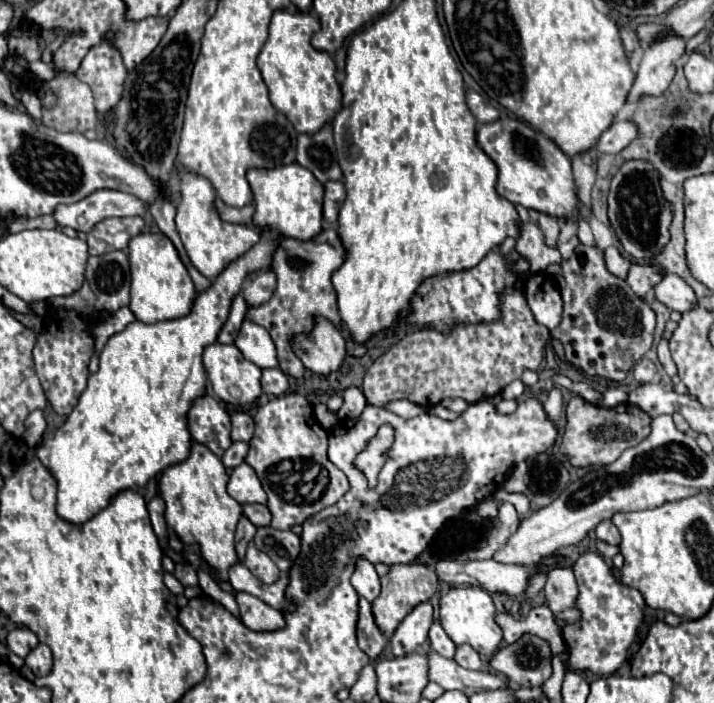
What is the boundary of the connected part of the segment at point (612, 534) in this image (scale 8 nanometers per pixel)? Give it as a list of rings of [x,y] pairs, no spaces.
[[[602,521],[602,523],[596,527],[596,537],[598,537],[598,541],[602,541],[602,543],[620,547],[620,533],[618,533],[618,529],[612,525],[612,521]]]

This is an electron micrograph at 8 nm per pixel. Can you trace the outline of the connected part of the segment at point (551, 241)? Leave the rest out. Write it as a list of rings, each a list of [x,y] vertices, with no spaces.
[[[530,209],[530,219],[544,231],[544,239],[546,239],[546,245],[554,247],[556,245],[556,237],[558,237],[558,223],[554,217],[546,215],[546,213],[540,213],[540,211],[534,211]]]

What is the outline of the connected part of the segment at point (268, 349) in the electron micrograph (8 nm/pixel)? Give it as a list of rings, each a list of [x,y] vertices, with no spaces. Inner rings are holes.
[[[244,319],[234,345],[242,351],[242,355],[248,361],[258,365],[260,369],[278,365],[276,345],[274,345],[270,333],[264,327],[260,327],[258,323],[250,321],[250,319]]]

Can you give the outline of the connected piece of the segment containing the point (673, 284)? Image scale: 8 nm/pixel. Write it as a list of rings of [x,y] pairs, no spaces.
[[[664,275],[660,283],[654,285],[654,295],[660,303],[664,303],[668,309],[674,311],[688,311],[690,307],[696,307],[696,295],[692,287],[678,275]]]

